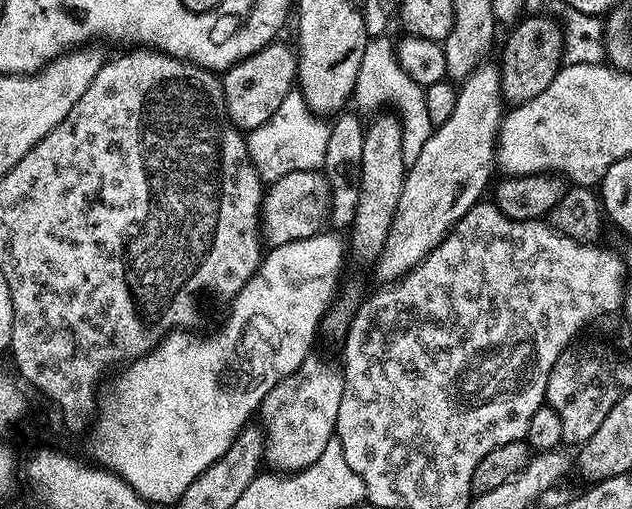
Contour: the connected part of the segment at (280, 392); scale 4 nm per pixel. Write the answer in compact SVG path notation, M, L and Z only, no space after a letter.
M318 356L307 357L265 399L258 402L259 417L263 430L263 460L266 468L276 475L290 475L300 473L305 467L317 463L321 459L321 451L329 447L329 443L335 437L335 424L337 423L337 411L341 408L341 395L343 394L343 374L338 368L330 369L323 361L318 361Z

